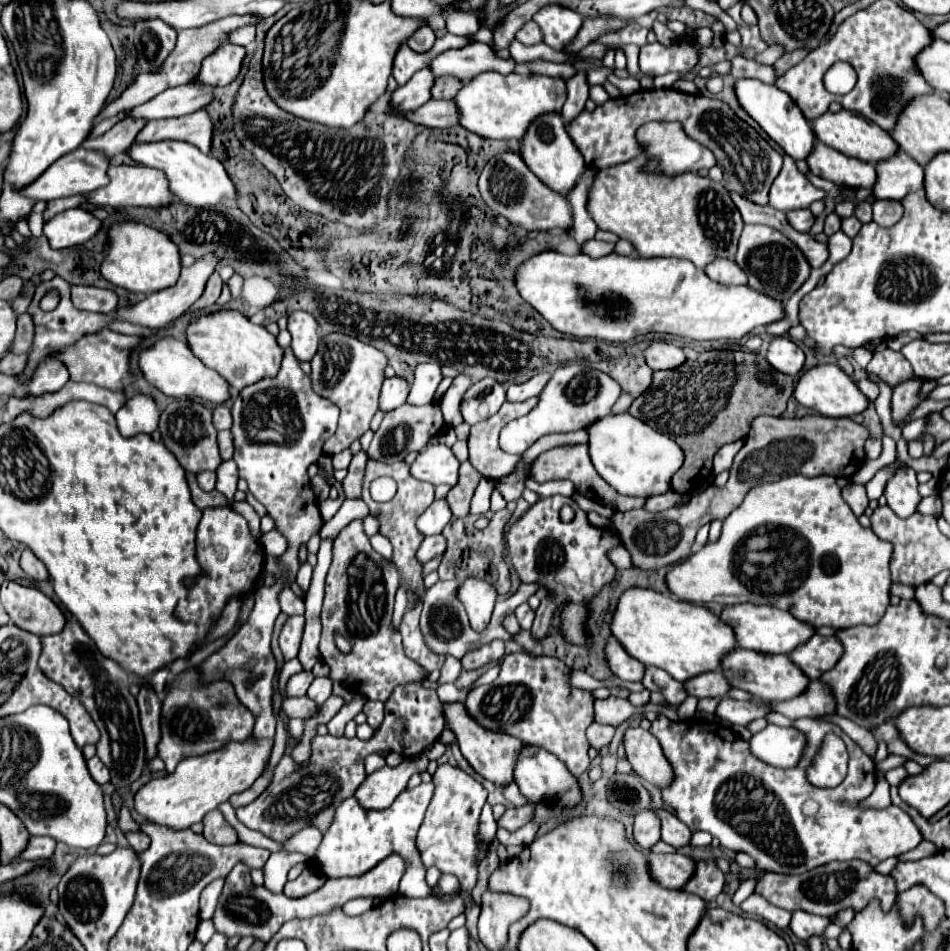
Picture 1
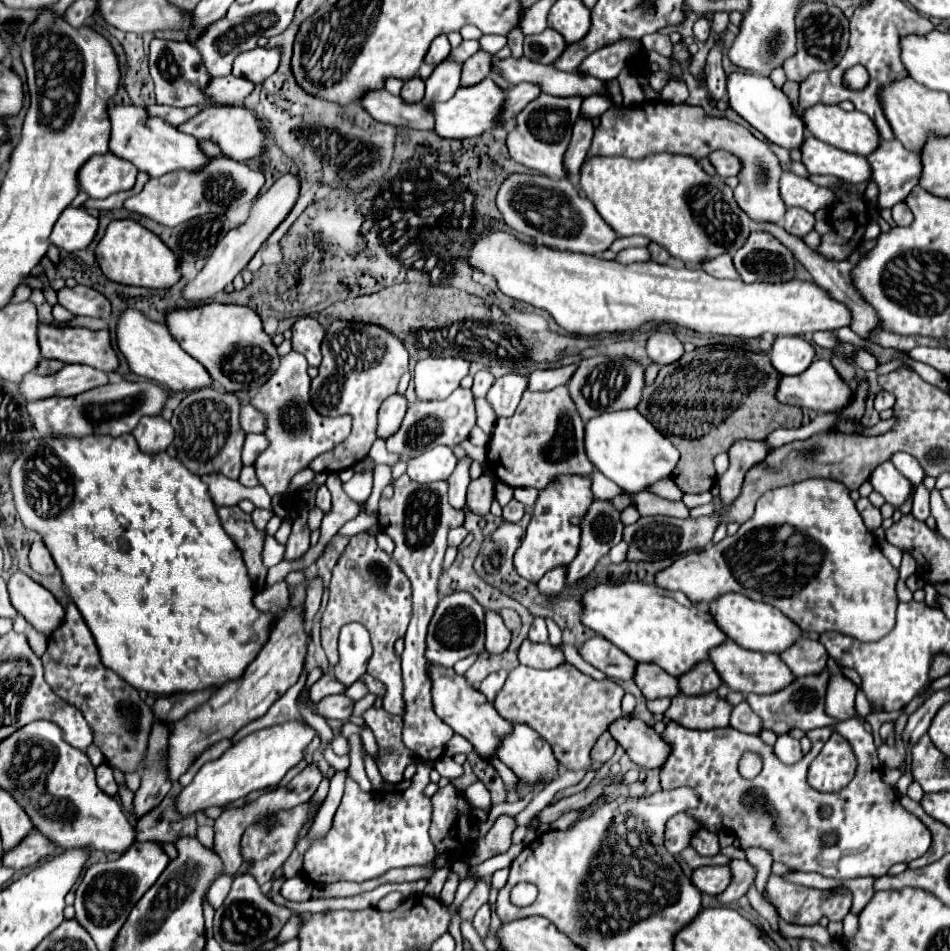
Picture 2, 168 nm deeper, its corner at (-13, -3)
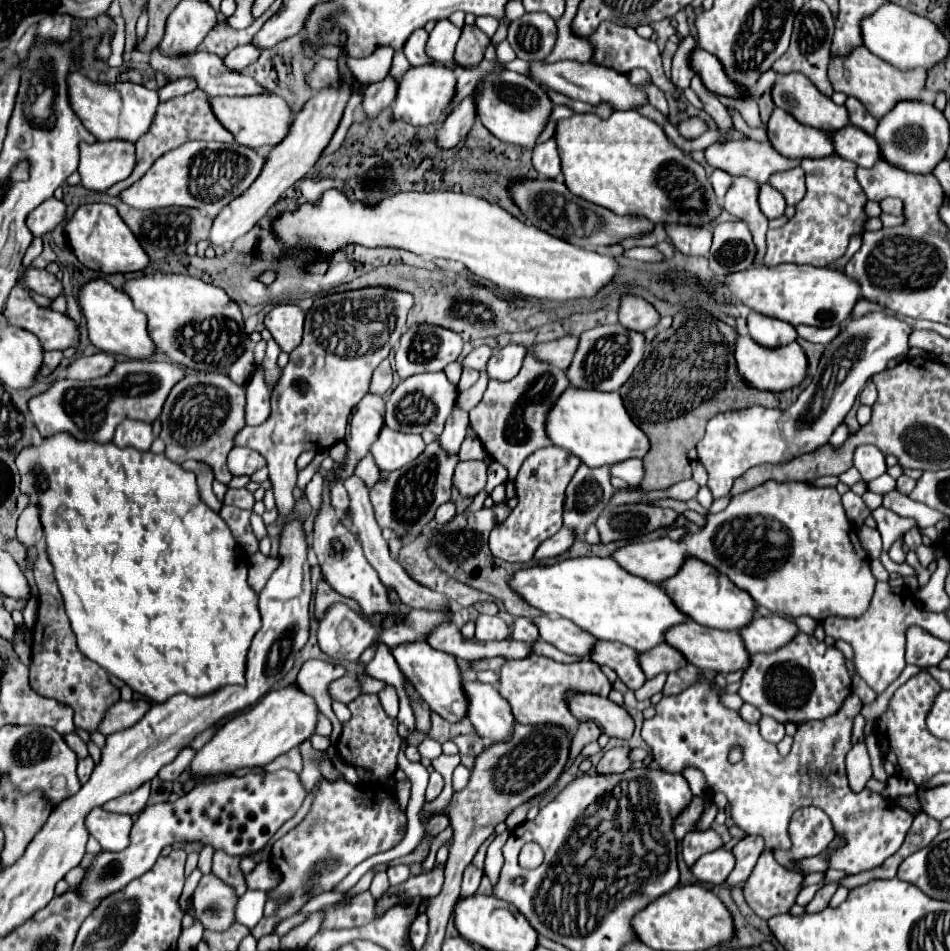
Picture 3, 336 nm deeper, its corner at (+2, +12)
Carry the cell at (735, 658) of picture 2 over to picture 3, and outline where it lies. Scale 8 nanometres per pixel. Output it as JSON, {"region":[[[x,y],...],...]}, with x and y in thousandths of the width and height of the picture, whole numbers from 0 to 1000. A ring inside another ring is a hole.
{"region":[[[722,653],[701,664],[701,676],[714,682],[724,693],[724,697],[741,706],[749,703],[756,708],[773,708],[773,706],[783,706],[789,699],[789,687],[783,678],[783,672],[775,664],[756,664],[739,659],[733,653]]]}

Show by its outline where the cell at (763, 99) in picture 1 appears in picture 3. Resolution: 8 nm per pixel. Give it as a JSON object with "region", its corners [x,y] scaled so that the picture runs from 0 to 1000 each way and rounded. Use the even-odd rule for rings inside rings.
{"region":[[[733,52],[728,56],[728,73],[733,77],[737,77],[739,87],[754,100],[760,102],[768,102],[768,104],[785,104],[789,102],[787,98],[779,98],[779,94],[775,94],[775,89],[771,89],[771,85],[766,85],[766,79],[762,77],[762,68],[758,68],[758,62],[741,52]]]}

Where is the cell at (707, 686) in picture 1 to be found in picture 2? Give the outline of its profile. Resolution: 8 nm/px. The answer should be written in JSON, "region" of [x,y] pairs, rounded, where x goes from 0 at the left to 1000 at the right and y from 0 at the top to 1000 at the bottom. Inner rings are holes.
{"region":[[[746,694],[732,698],[732,702],[721,707],[713,715],[715,715],[715,728],[723,730],[723,732],[744,730],[744,728],[751,728],[759,721],[759,713]]]}

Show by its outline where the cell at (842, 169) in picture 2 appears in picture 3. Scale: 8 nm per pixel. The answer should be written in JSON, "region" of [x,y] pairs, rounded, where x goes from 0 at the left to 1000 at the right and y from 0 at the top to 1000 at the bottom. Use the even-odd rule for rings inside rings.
{"region":[[[823,115],[813,117],[808,127],[808,146],[813,155],[829,167],[874,165],[880,161],[872,140],[840,129]]]}

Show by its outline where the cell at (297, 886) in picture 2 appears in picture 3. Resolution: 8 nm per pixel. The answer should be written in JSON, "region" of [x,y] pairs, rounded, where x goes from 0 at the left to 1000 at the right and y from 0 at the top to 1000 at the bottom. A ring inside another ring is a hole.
{"region":[[[280,905],[280,907],[272,907],[269,914],[263,920],[259,920],[259,928],[261,928],[261,935],[272,935],[282,939],[295,928],[295,922],[297,918],[291,916],[288,910]]]}

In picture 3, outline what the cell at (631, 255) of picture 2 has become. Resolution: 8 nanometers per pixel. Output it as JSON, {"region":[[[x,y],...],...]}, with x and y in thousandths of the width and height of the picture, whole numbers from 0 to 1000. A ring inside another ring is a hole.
{"region":[[[665,260],[657,264],[657,270],[680,277],[680,274],[695,274],[699,268],[691,260]]]}

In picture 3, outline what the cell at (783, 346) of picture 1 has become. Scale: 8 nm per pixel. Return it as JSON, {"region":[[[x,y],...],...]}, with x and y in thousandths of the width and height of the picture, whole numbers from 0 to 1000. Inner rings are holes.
{"region":[[[789,327],[787,331],[787,346],[789,346],[789,354],[798,363],[806,363],[808,367],[817,367],[817,363],[829,363],[840,356],[838,346],[827,338],[804,333],[794,327]]]}

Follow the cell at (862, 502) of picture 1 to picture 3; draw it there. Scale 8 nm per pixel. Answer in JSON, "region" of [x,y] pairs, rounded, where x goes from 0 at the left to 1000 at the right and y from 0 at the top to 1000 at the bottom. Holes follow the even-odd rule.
{"region":[[[893,516],[893,518],[886,521],[886,531],[888,531],[888,535],[891,535],[893,546],[895,546],[901,554],[905,554],[905,552],[909,550],[909,546],[916,542],[916,535],[909,531],[907,523],[901,521],[901,518],[897,518],[897,516]]]}

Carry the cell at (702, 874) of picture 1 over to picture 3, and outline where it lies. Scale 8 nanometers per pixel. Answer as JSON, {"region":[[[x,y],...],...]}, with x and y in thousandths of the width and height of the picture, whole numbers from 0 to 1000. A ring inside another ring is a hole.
{"region":[[[783,880],[781,884],[777,884],[773,891],[771,891],[771,899],[775,903],[775,910],[771,914],[771,918],[766,920],[762,933],[771,933],[771,931],[779,931],[787,924],[789,916],[794,914],[800,897],[804,895],[804,882],[802,880]]]}

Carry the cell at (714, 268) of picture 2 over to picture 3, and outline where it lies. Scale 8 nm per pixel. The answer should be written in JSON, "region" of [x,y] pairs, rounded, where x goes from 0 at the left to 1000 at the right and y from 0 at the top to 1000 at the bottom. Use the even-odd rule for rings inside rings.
{"region":[[[701,237],[701,245],[707,251],[707,258],[720,266],[731,270],[743,270],[749,258],[747,239],[724,239],[724,237]]]}

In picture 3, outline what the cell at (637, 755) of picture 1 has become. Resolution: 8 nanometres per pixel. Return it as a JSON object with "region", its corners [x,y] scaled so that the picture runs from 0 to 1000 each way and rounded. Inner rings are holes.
{"region":[[[600,729],[600,748],[608,758],[625,758],[640,775],[663,777],[667,771],[667,756],[640,733],[623,729]]]}

